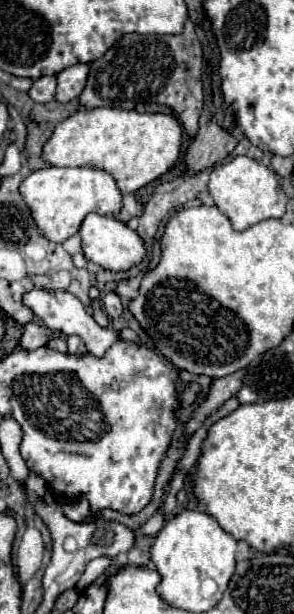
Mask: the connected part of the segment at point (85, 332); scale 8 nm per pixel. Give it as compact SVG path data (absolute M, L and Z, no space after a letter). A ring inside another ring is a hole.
M35 288L35 290L27 292L23 300L25 300L25 304L35 312L35 316L41 318L41 320L47 324L47 328L65 332L67 336L71 336L71 334L79 336L79 338L85 342L85 346L87 346L87 352L89 352L89 354L95 354L97 358L101 358L115 342L121 340L121 336L119 336L117 330L113 330L113 328L101 328L101 326L93 320L93 316L87 314L87 310L85 310L85 306L81 304L81 300L75 298L75 296L69 294L69 292L65 292L63 296L55 298L55 296L51 296L51 294L47 294L45 290Z

